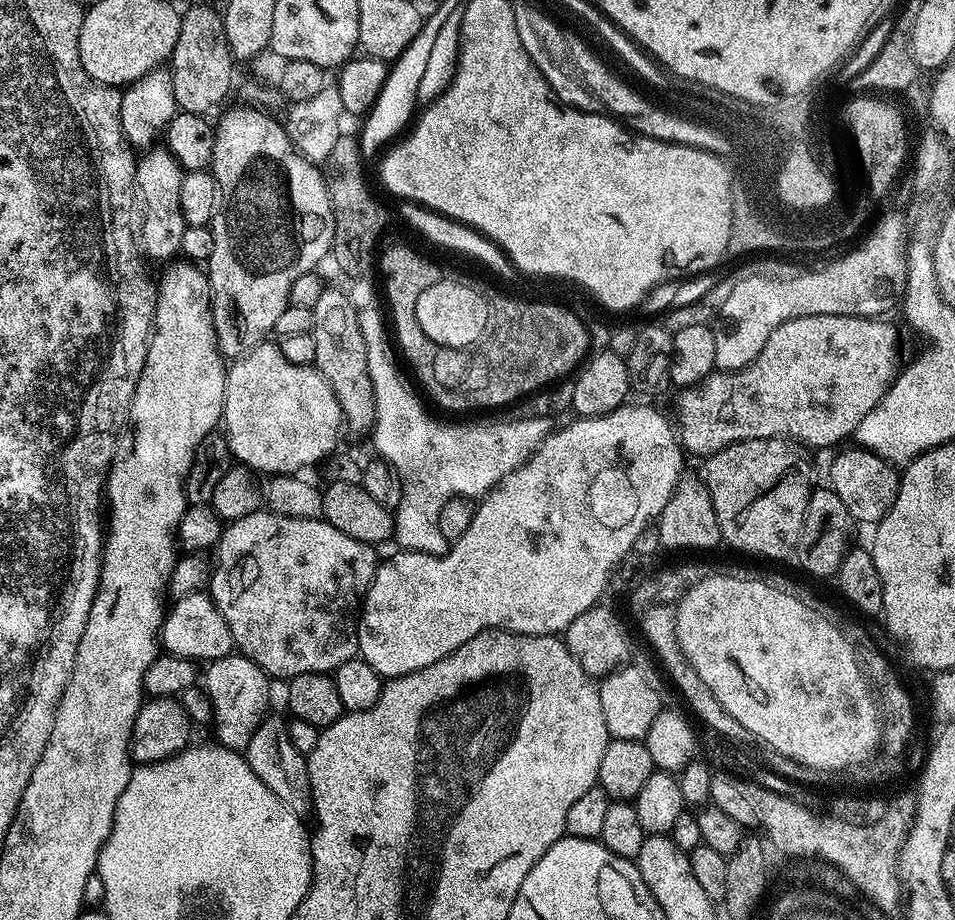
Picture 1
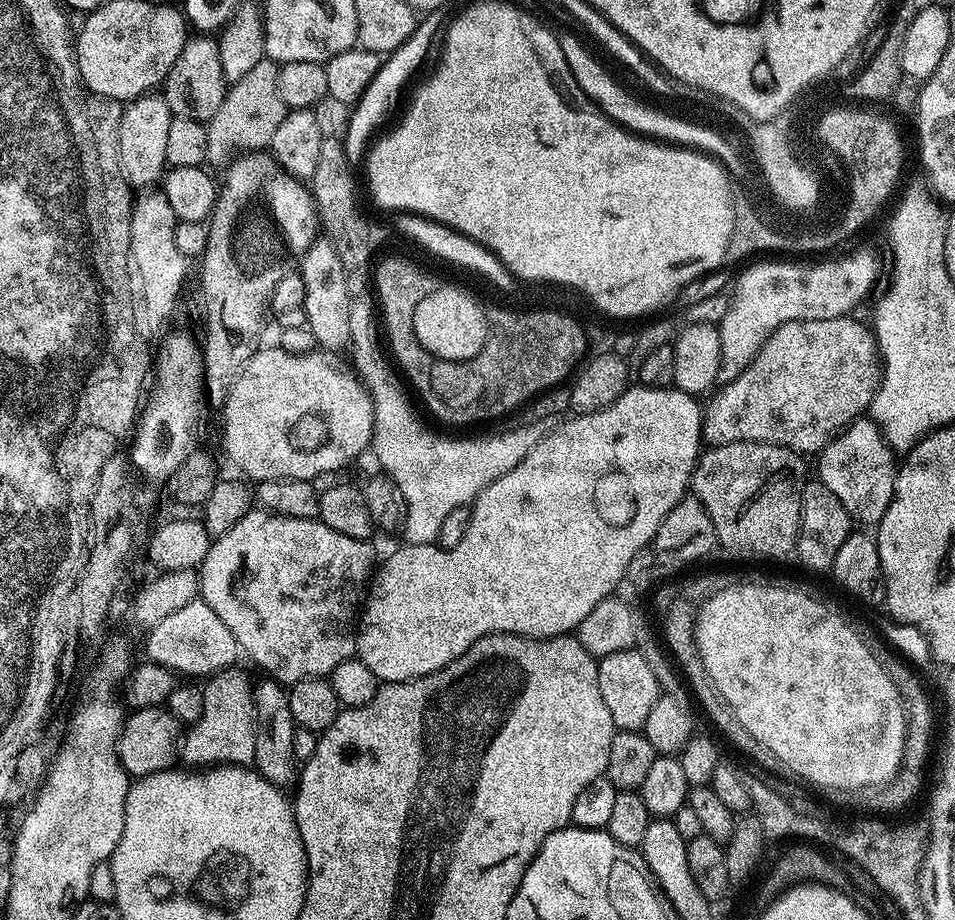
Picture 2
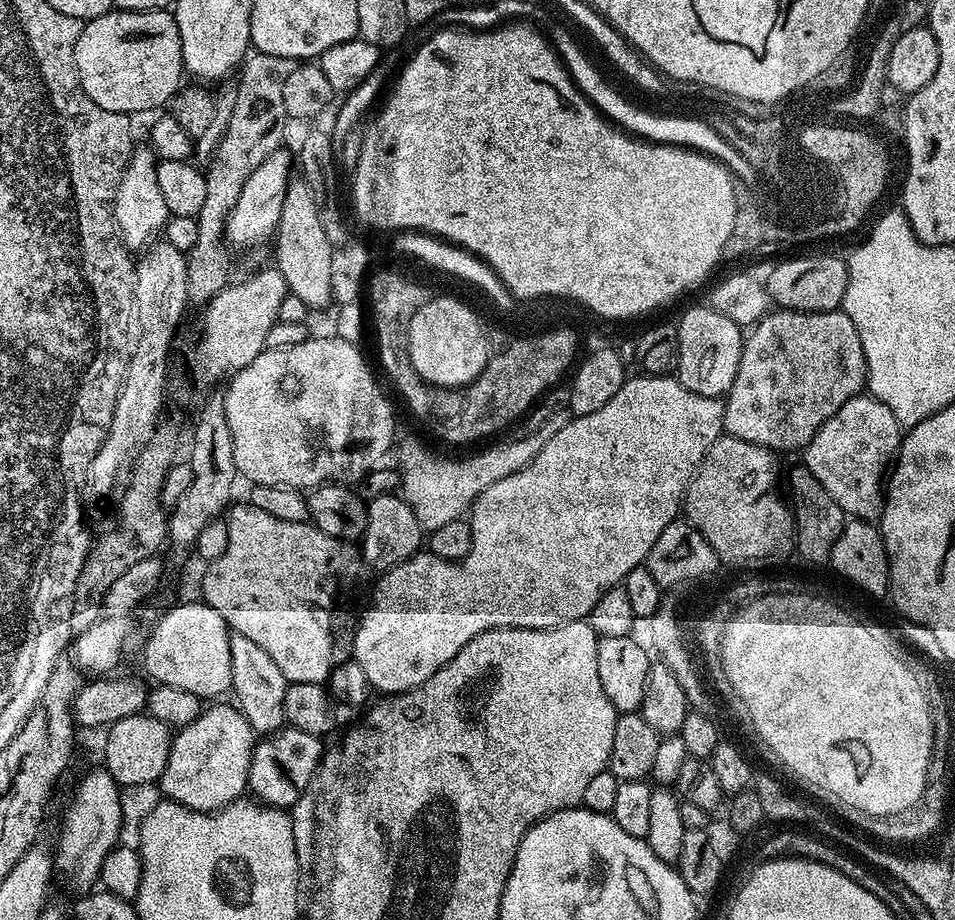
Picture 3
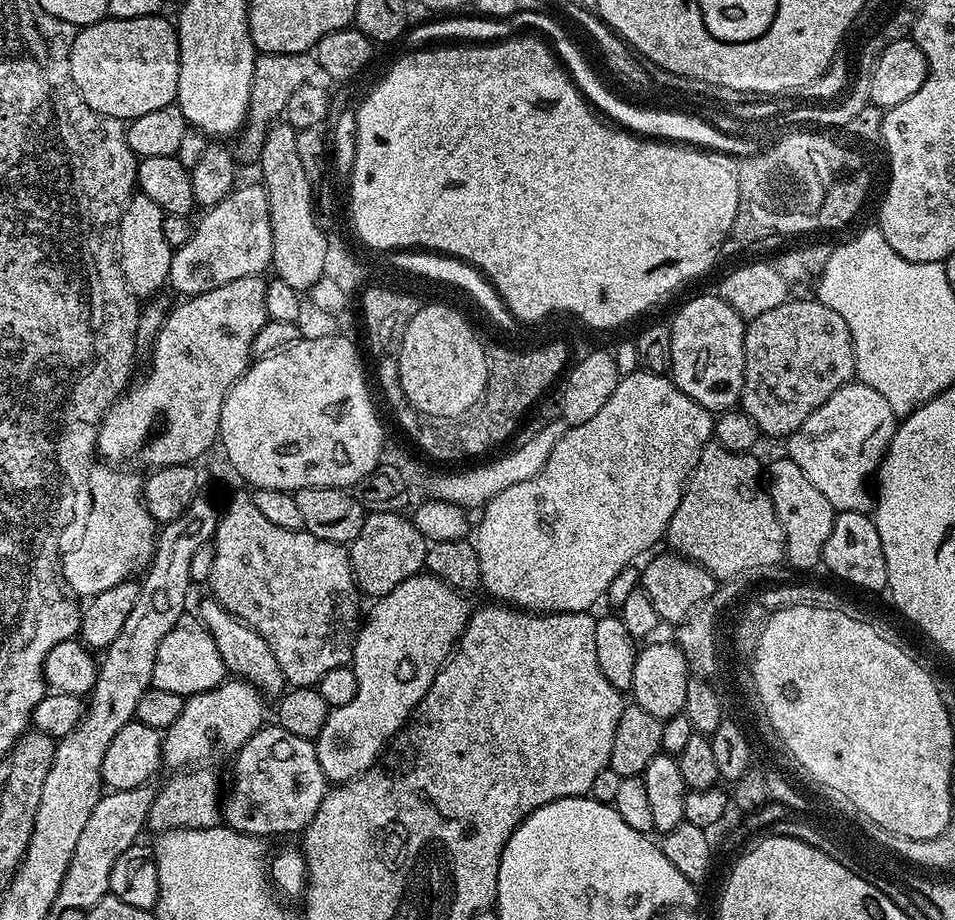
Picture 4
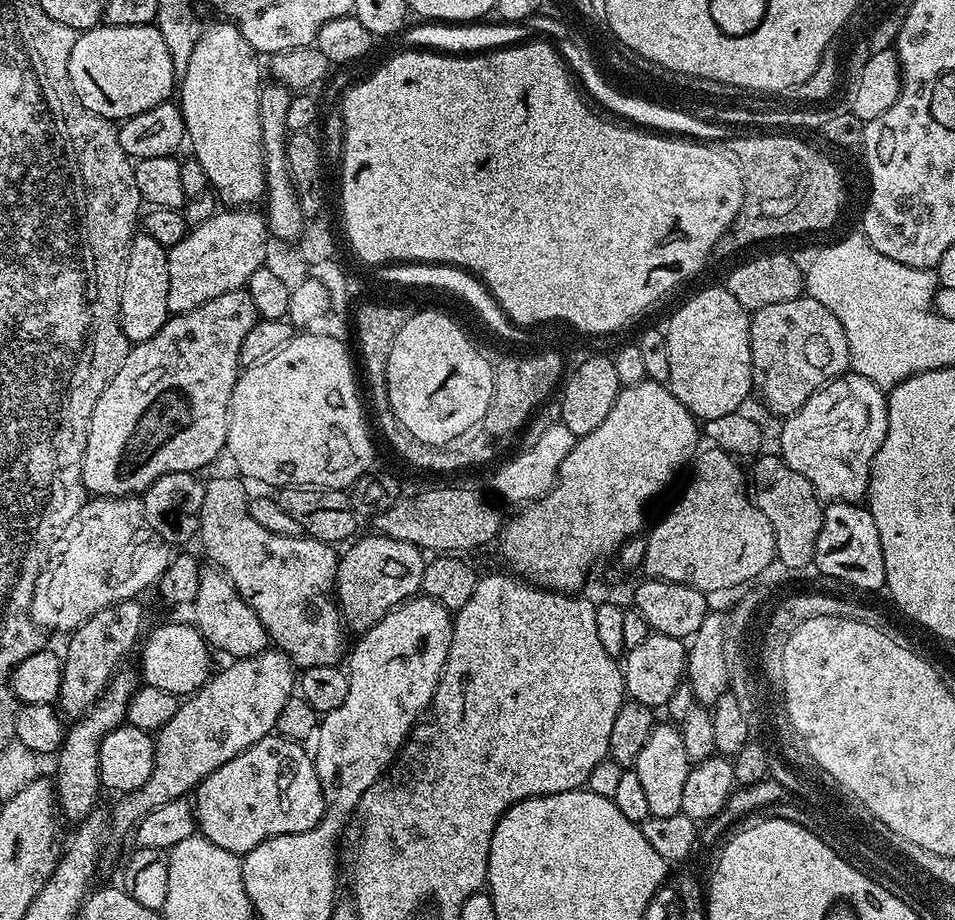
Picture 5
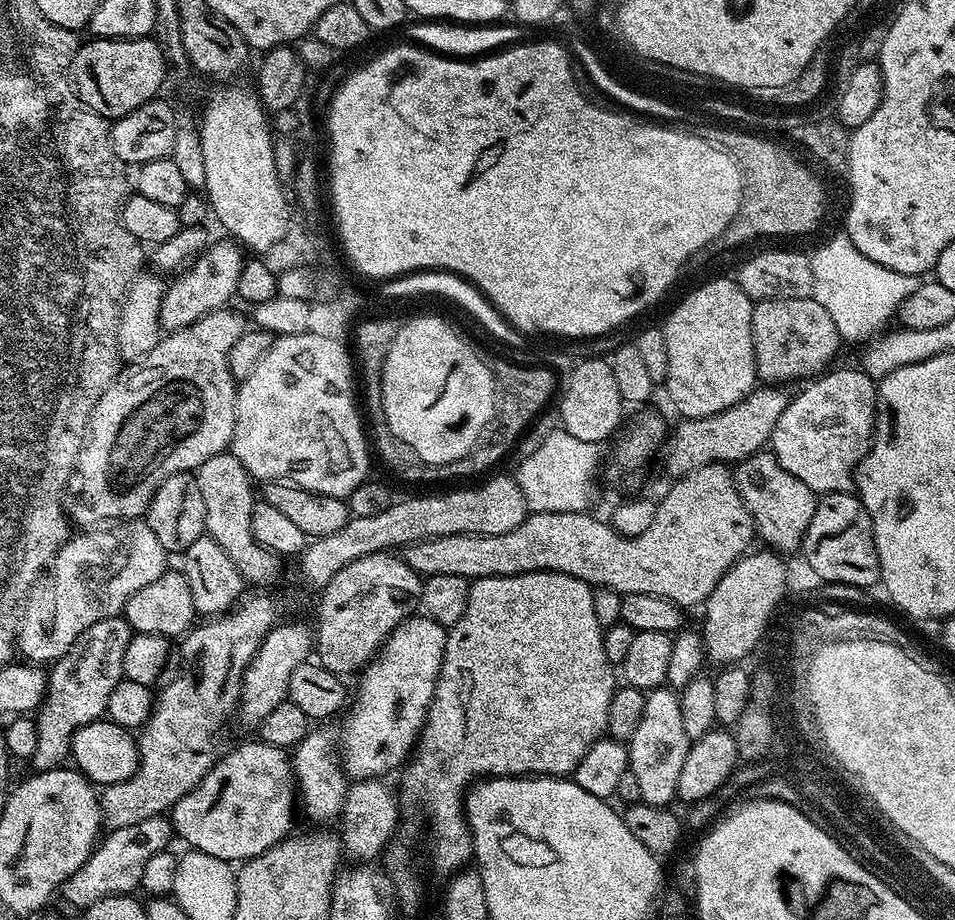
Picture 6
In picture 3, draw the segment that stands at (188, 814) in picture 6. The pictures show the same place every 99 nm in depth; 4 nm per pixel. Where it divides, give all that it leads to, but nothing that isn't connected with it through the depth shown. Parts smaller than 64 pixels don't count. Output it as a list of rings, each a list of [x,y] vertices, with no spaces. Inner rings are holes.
[[[285,726],[278,732],[265,735],[252,750],[252,765],[248,771],[248,788],[255,799],[270,804],[274,808],[291,809],[296,803],[296,797],[304,791],[310,782],[310,778],[316,773],[320,765],[320,758],[326,751],[325,741],[314,734],[306,734],[306,730],[298,730],[291,726]]]

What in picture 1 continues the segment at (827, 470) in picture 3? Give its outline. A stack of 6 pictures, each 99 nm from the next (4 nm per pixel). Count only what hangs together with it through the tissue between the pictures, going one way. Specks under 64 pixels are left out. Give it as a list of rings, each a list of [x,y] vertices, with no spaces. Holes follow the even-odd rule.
[[[844,446],[832,460],[828,468],[827,483],[842,498],[846,510],[851,514],[853,521],[869,526],[879,524],[880,519],[890,510],[897,492],[900,491],[900,476],[897,469],[884,460],[876,452],[865,446],[848,448]]]

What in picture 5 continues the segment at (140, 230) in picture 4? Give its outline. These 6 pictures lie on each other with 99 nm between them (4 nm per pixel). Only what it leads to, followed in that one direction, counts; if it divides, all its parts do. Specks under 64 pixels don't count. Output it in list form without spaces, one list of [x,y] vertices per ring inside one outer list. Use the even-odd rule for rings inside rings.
[[[146,234],[132,237],[124,257],[124,274],[120,282],[120,325],[132,344],[141,344],[158,330],[169,318],[168,295],[170,294],[170,266],[168,249]]]

